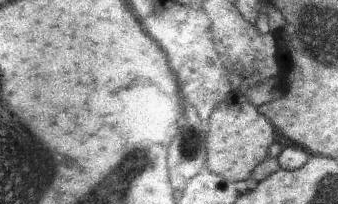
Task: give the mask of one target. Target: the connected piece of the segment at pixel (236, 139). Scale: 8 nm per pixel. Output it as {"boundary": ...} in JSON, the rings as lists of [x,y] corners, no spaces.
{"boundary":[[[231,91],[225,101],[221,101],[209,117],[209,133],[207,133],[206,169],[223,175],[229,181],[241,181],[251,177],[253,169],[267,159],[269,147],[275,141],[275,129],[251,103],[243,99],[237,91]]]}

